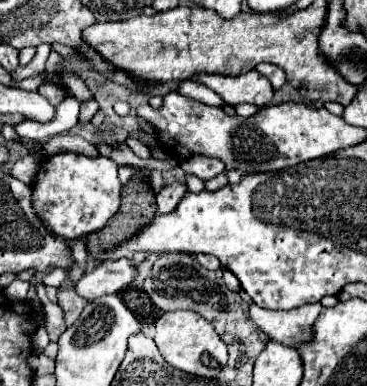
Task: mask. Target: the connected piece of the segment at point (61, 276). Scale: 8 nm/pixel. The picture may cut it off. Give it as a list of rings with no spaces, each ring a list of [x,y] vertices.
[[[49,271],[49,273],[43,277],[43,283],[45,283],[45,285],[53,285],[53,287],[61,287],[65,279],[67,279],[67,273],[65,273],[65,271]]]

